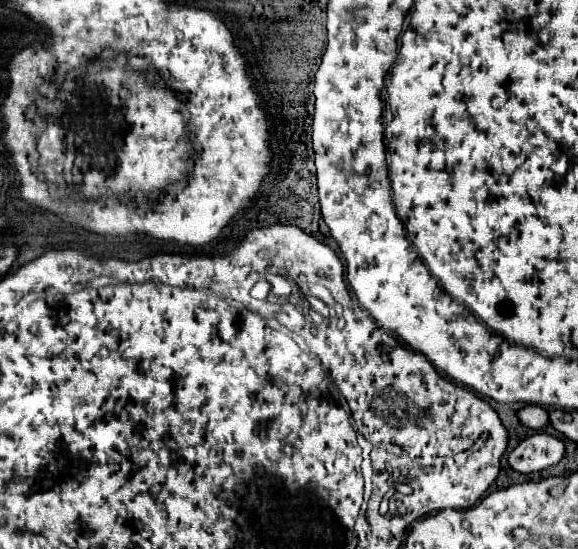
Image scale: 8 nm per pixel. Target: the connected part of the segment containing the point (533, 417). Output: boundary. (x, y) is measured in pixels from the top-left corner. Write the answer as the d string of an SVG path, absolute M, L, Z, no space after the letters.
M524 406L518 410L518 420L526 428L540 430L544 424L548 424L548 412L542 406Z

